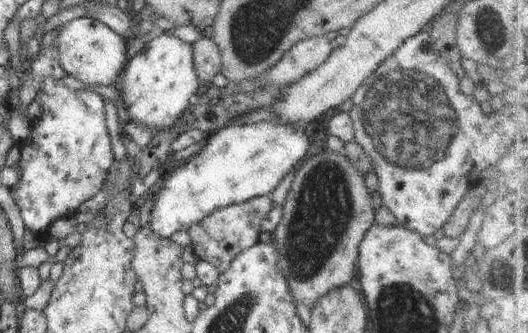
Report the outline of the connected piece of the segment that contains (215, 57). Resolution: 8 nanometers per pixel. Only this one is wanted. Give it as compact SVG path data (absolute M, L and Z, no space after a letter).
M204 36L192 44L192 48L195 73L199 82L211 84L222 68L219 48L211 38Z

